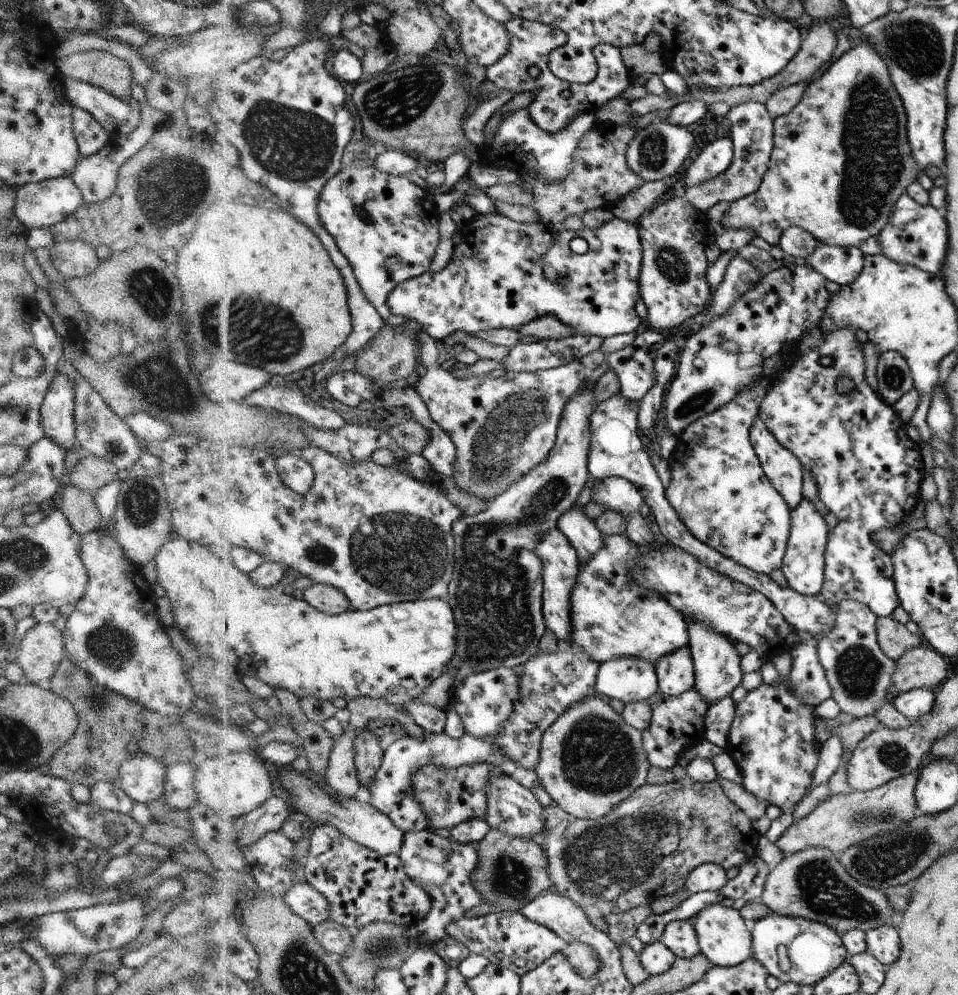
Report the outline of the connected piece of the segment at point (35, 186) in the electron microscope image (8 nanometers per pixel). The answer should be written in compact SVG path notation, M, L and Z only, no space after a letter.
M70 177L29 183L24 187L16 188L16 196L13 212L18 221L29 230L41 227L51 228L69 218L85 202L81 191L73 184Z

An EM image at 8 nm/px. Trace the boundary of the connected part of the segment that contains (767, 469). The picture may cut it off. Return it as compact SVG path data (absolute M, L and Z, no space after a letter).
M756 418L750 431L750 440L755 454L774 489L782 496L790 510L802 502L802 464L786 447L782 447L775 436Z

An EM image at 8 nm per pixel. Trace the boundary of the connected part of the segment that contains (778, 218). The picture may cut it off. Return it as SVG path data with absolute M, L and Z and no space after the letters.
M869 41L854 45L851 50L842 54L830 68L813 82L809 82L804 95L798 105L789 113L773 120L773 150L771 153L768 171L764 174L760 187L752 196L740 198L730 203L728 211L724 214L721 226L724 230L751 230L756 237L762 238L770 245L779 244L780 236L785 229L799 227L806 230L820 243L838 247L860 247L868 238L876 237L884 226L890 221L890 215L895 203L907 191L907 187L920 176L916 164L911 158L911 147L907 142L907 116L903 102L896 91L895 84L891 78L891 72L886 60Z

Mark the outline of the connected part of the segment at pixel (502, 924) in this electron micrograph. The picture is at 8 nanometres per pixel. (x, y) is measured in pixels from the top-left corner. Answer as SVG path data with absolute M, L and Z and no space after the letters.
M498 910L479 918L465 917L450 924L447 932L466 945L470 953L486 955L490 963L510 968L520 977L543 965L566 945L554 931L526 919L517 911Z

